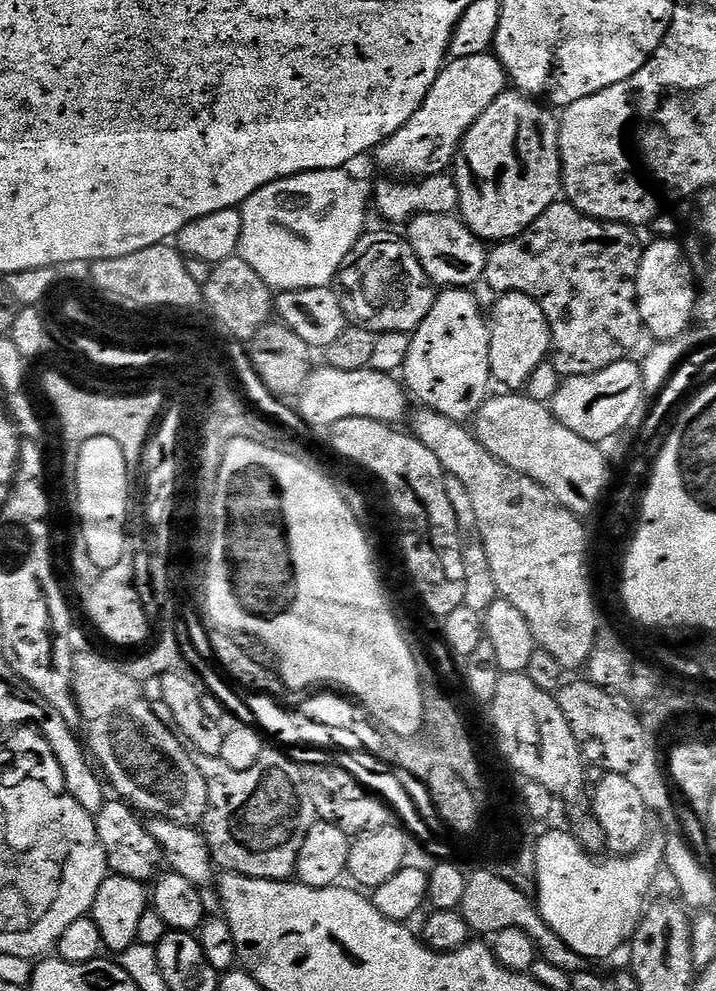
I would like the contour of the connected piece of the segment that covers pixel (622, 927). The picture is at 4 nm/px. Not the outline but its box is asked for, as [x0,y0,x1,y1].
[534,832,665,962]

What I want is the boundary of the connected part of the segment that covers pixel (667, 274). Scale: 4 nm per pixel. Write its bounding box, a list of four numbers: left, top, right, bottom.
[636,238,696,341]

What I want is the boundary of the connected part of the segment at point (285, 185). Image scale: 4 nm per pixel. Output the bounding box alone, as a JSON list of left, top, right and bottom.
[238,168,370,293]

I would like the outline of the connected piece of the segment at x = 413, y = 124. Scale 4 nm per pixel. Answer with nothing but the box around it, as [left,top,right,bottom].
[374,51,509,178]

